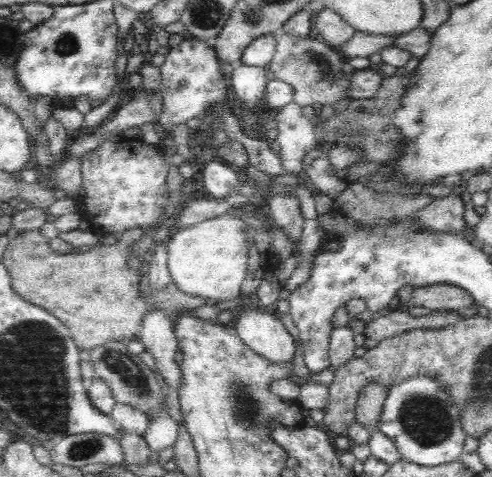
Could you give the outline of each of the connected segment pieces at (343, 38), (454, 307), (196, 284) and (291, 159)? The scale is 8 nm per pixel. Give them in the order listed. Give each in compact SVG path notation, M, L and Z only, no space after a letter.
M326 8L314 20L316 30L329 48L337 50L354 36L355 30L343 18Z
M436 282L436 284L415 287L410 300L403 308L422 307L432 311L432 313L439 313L439 311L442 313L462 312L474 304L474 298L463 288L455 284Z
M226 212L220 216L200 221L190 228L171 234L166 240L167 243L167 260L166 266L170 273L170 282L184 292L187 296L196 297L197 299L213 300L216 304L219 302L230 302L244 297L240 287L246 276L246 262L248 262L248 244L246 243L246 224L236 218L232 212Z
M294 100L281 106L275 119L280 147L277 155L282 172L304 176L307 166L304 157L319 146L312 121L302 115L302 108Z

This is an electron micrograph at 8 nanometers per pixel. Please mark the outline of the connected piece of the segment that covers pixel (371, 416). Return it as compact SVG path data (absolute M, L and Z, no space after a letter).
M376 383L364 387L358 395L355 418L370 433L380 430L379 418L386 399L387 390Z

